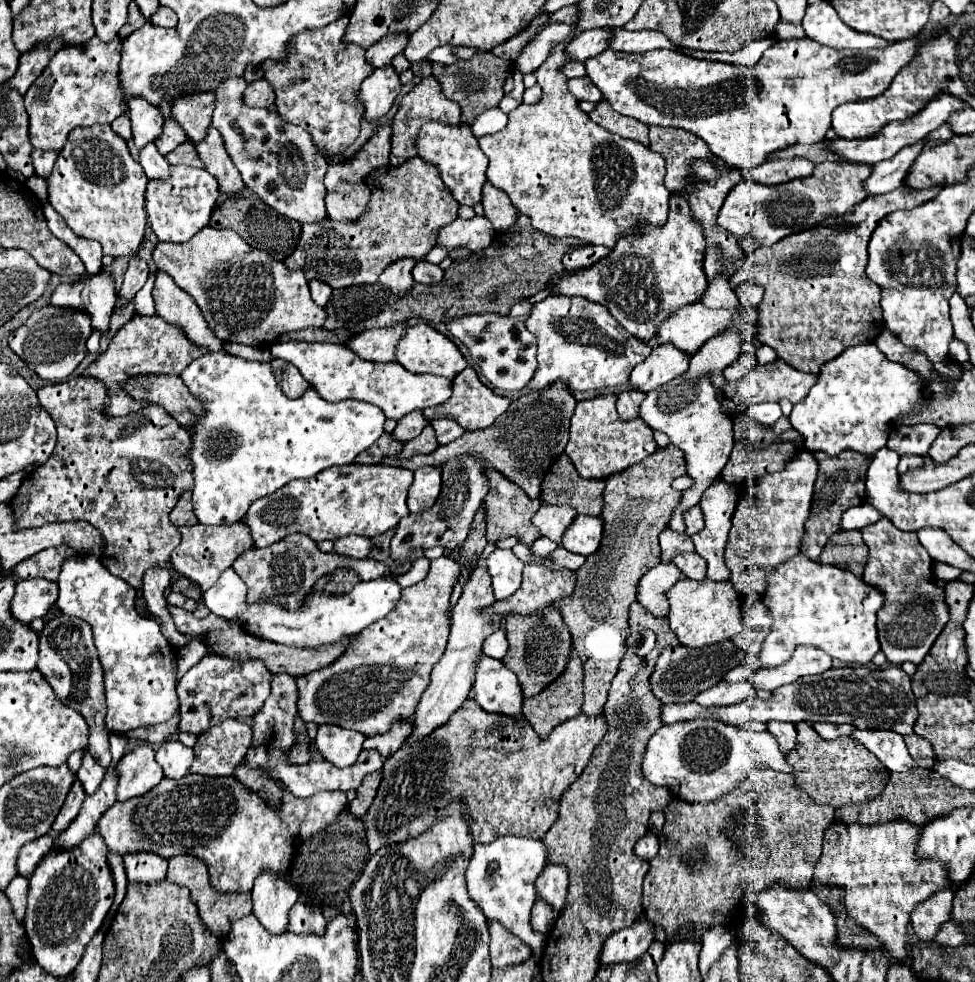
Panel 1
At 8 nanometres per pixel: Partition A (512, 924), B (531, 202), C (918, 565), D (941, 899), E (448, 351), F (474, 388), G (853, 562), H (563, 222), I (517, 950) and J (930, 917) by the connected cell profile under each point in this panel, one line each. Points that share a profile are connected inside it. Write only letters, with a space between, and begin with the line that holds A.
A
B H
C
D J
E
F
G
I

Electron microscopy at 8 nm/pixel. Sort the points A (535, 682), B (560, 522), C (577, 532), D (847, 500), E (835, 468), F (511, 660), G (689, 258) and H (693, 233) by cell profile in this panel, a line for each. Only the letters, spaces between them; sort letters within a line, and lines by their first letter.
A F
B
C
D E
G H

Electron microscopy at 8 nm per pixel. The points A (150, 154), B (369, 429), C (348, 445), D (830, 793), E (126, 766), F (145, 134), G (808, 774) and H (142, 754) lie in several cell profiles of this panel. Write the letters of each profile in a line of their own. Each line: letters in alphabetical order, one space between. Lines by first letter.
A
B C
D G
E H
F

